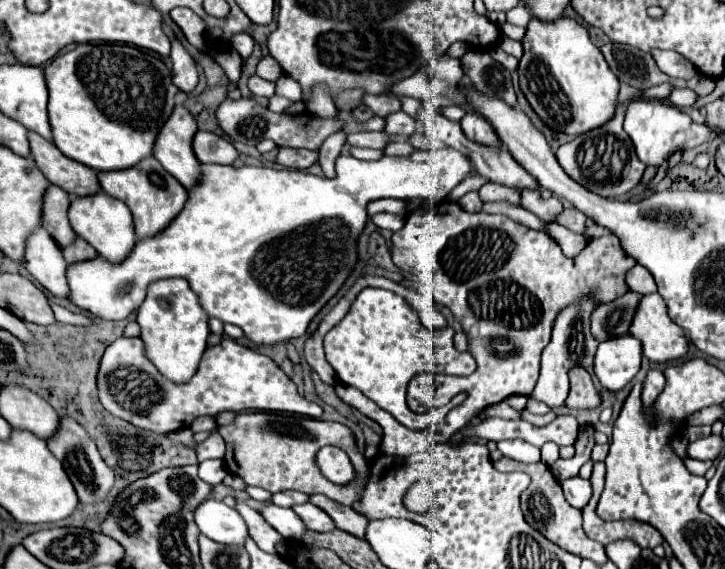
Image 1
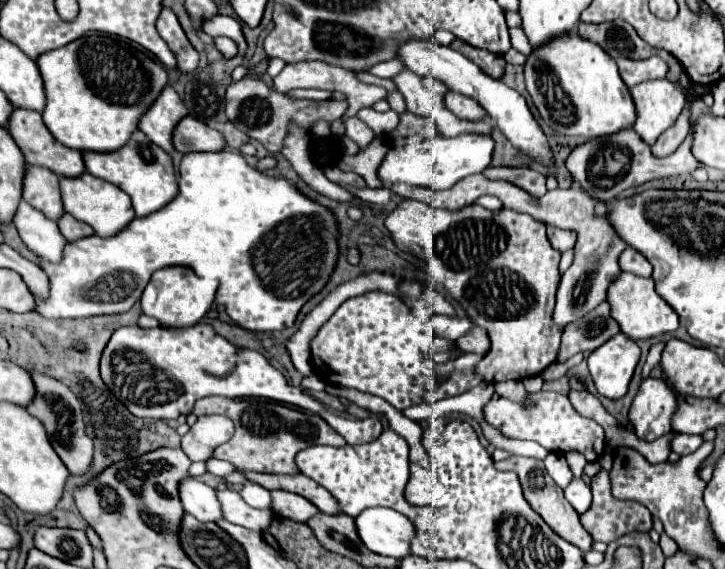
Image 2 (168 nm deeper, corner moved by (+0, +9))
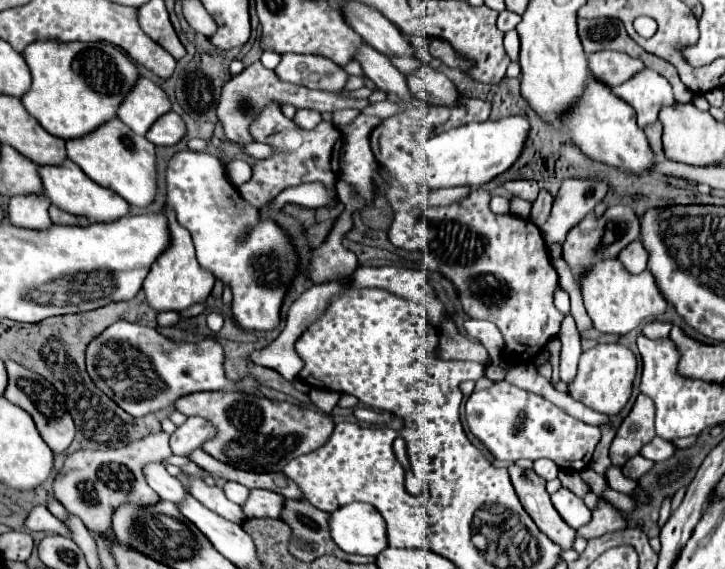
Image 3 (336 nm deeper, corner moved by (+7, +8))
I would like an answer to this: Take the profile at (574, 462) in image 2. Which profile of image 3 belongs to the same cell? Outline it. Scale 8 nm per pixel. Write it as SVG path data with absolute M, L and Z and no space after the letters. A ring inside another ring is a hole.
M561 469L561 471L559 471L559 481L561 481L567 489L571 489L575 495L579 495L579 497L583 497L583 495L589 491L589 487L583 483L583 479L579 477L577 471Z

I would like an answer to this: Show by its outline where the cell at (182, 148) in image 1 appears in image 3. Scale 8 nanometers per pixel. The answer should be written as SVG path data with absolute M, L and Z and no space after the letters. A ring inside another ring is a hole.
M143 77L135 89L125 97L117 115L137 135L147 135L151 125L165 113L171 111L171 101L165 91L151 79Z

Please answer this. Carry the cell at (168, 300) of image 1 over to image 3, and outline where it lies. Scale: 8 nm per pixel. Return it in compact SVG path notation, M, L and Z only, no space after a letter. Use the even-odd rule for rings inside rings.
M169 211L169 229L173 233L171 247L163 255L157 257L157 261L151 265L149 275L143 281L145 299L147 299L149 307L157 313L161 313L161 311L181 313L197 303L203 303L203 301L207 301L207 297L211 295L211 289L215 285L215 277L209 271L201 269L195 259L195 247L193 247L189 231L177 225L171 211Z

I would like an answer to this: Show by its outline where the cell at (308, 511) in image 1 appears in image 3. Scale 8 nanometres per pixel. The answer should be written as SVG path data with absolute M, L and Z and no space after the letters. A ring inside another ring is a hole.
M251 489L247 503L243 505L245 515L251 517L279 517L281 509L285 507L285 497L265 491L265 489Z

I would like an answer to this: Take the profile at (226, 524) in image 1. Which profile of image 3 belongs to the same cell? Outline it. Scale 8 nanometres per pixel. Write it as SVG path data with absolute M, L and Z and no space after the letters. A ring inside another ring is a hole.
M159 463L147 465L143 469L143 473L145 473L145 479L151 485L151 489L157 491L157 495L161 499L165 499L165 501L171 501L175 505L181 505L181 501L185 501L185 497L189 495L187 487L177 477L171 477L167 473L165 465L159 465Z

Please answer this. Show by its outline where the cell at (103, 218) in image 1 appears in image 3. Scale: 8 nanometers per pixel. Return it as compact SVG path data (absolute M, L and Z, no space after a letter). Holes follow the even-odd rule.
M65 161L63 165L59 167L39 167L39 175L41 175L41 181L43 181L43 189L45 189L45 195L49 195L51 203L57 205L59 209L71 213L71 215L77 215L77 217L87 217L91 223L113 223L121 217L125 217L129 213L129 203L119 197L117 193L97 185L95 181L91 181L73 161Z

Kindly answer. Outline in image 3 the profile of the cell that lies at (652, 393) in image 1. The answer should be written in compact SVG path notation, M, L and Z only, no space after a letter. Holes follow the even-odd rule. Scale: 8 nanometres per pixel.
M643 393L637 395L631 413L623 419L617 435L609 447L609 459L613 465L623 467L623 463L641 451L641 445L655 437L655 405L651 397Z

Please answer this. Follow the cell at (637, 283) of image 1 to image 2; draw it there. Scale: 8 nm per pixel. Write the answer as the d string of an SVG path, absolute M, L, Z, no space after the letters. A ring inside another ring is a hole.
M626 248L624 252L622 252L622 256L620 256L620 268L624 270L624 272L632 272L632 274L636 274L636 276L650 276L652 274L652 266L650 266L650 262L638 252L638 250L634 250L634 248Z

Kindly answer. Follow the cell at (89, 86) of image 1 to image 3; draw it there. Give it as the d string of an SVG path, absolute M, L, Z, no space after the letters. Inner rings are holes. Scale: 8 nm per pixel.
M35 41L23 51L23 57L29 65L33 83L21 101L47 133L63 141L85 137L115 119L121 101L141 79L137 65L121 49L105 41Z

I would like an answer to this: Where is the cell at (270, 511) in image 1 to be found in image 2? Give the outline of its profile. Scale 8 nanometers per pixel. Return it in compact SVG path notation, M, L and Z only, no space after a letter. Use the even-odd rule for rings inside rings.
M244 484L240 490L240 496L244 502L252 508L268 508L270 510L270 492L266 488L260 488L258 484Z

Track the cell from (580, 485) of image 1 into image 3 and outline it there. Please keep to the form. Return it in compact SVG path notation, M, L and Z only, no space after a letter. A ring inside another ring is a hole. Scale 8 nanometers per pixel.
M561 487L557 493L551 495L551 501L555 505L555 509L559 511L559 515L573 527L579 529L581 525L591 521L591 511L589 507L583 503L581 497L577 497L573 491L569 491L567 487Z

